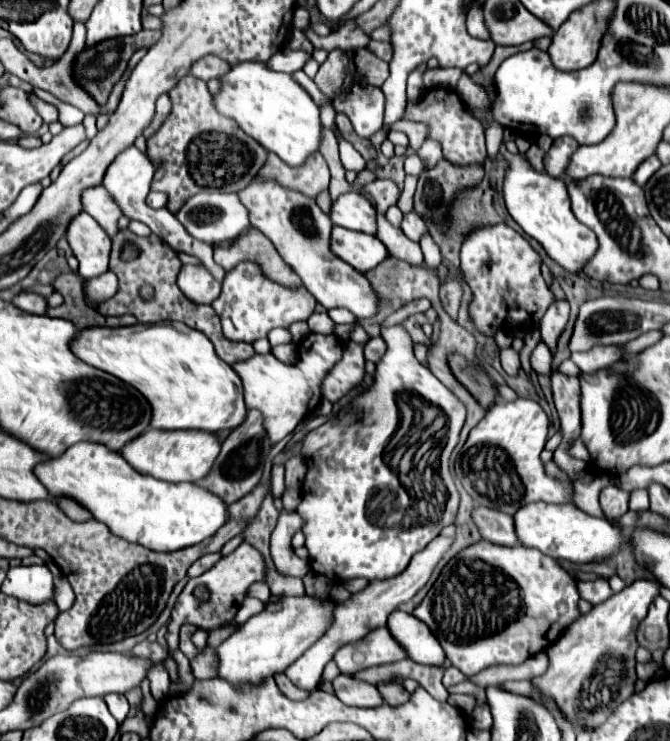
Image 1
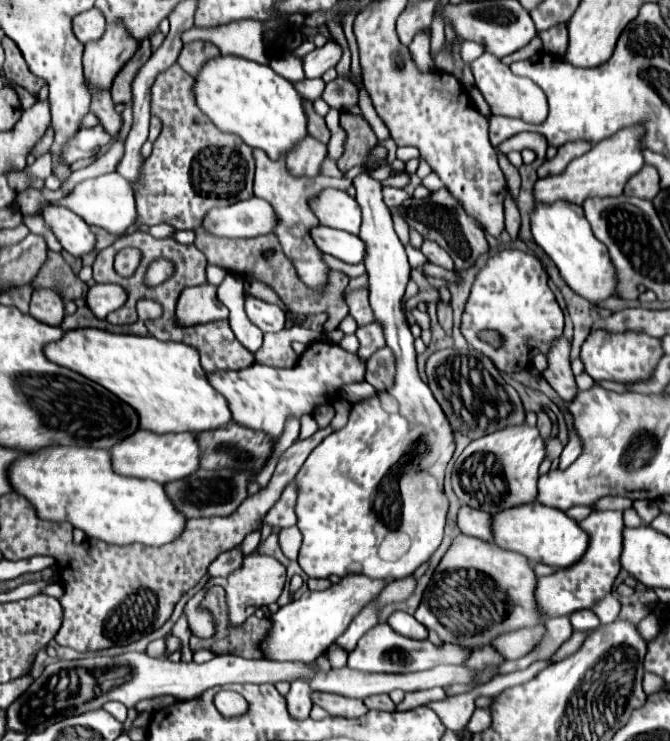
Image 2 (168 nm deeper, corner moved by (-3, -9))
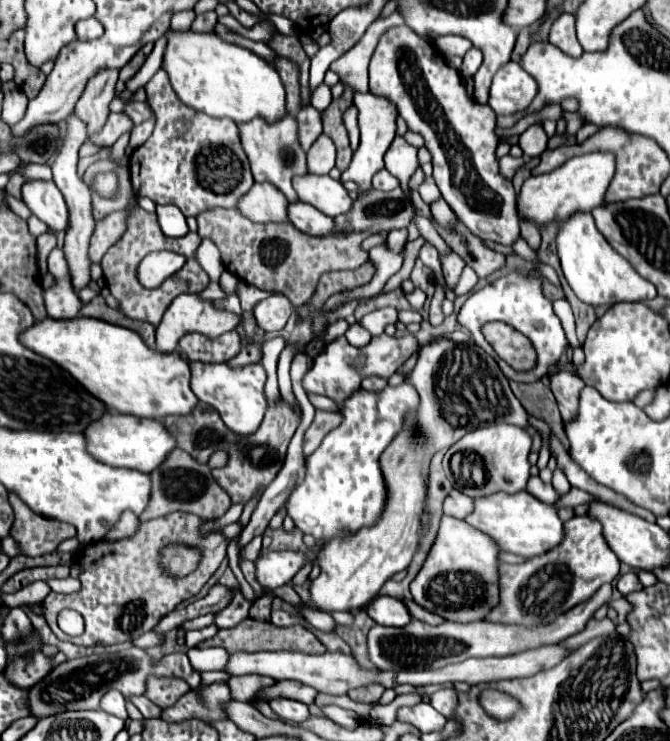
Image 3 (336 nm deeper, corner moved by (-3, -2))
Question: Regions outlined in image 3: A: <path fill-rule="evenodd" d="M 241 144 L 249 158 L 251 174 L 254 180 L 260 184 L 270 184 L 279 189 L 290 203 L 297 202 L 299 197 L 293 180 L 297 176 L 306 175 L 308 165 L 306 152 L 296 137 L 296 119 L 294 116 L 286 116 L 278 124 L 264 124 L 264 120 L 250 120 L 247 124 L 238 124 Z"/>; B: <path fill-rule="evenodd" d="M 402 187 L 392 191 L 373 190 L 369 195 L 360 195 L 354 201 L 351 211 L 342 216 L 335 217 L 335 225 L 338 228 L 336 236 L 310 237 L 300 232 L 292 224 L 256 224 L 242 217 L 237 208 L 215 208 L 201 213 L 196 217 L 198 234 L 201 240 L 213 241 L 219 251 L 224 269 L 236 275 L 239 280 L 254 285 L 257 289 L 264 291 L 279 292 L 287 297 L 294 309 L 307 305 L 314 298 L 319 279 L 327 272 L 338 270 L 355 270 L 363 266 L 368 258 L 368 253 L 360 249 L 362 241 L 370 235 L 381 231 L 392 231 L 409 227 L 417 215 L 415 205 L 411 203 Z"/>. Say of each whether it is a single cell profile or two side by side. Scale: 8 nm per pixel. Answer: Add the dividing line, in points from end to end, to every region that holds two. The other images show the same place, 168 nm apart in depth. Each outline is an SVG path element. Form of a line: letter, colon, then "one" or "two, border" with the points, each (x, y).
A: one
B: one

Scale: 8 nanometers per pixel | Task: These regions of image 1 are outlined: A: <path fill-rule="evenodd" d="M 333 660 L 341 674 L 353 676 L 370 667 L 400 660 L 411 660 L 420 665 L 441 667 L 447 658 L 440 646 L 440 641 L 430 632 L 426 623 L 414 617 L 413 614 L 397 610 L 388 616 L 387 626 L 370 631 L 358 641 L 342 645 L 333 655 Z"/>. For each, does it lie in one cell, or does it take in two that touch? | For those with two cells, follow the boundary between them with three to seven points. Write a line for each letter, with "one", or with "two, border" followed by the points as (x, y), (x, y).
A: two, border (387, 625), (389, 633), (403, 648), (407, 659)

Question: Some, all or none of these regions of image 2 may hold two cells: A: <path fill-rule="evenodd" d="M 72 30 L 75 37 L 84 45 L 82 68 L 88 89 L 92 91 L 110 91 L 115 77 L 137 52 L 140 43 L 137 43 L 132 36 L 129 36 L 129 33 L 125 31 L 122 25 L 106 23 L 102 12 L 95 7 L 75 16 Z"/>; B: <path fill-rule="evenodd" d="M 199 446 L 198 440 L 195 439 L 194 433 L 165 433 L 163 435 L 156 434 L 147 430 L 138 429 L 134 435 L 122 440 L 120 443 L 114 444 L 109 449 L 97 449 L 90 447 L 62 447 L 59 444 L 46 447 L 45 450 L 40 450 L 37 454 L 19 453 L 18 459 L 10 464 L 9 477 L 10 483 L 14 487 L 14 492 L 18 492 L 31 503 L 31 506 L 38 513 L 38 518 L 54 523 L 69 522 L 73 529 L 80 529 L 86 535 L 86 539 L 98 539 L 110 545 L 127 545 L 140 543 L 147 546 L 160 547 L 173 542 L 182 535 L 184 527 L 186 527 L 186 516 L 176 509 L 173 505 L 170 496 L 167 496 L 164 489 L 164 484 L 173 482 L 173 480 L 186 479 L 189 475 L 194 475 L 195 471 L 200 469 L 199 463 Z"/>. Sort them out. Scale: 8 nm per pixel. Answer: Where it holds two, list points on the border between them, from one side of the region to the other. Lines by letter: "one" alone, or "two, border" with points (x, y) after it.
A: two, border (106, 23), (102, 35), (98, 39), (89, 41), (84, 45)
B: two, border (108, 449), (111, 460), (110, 465), (116, 473), (152, 479), (163, 485)

